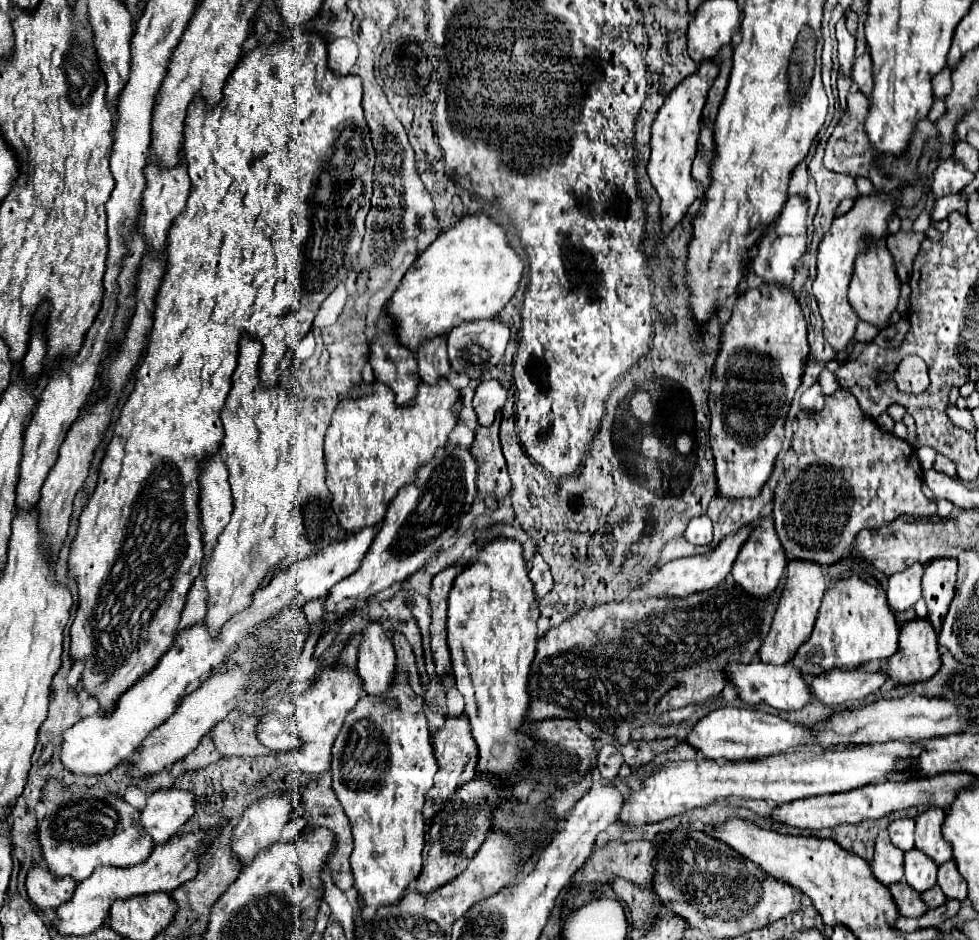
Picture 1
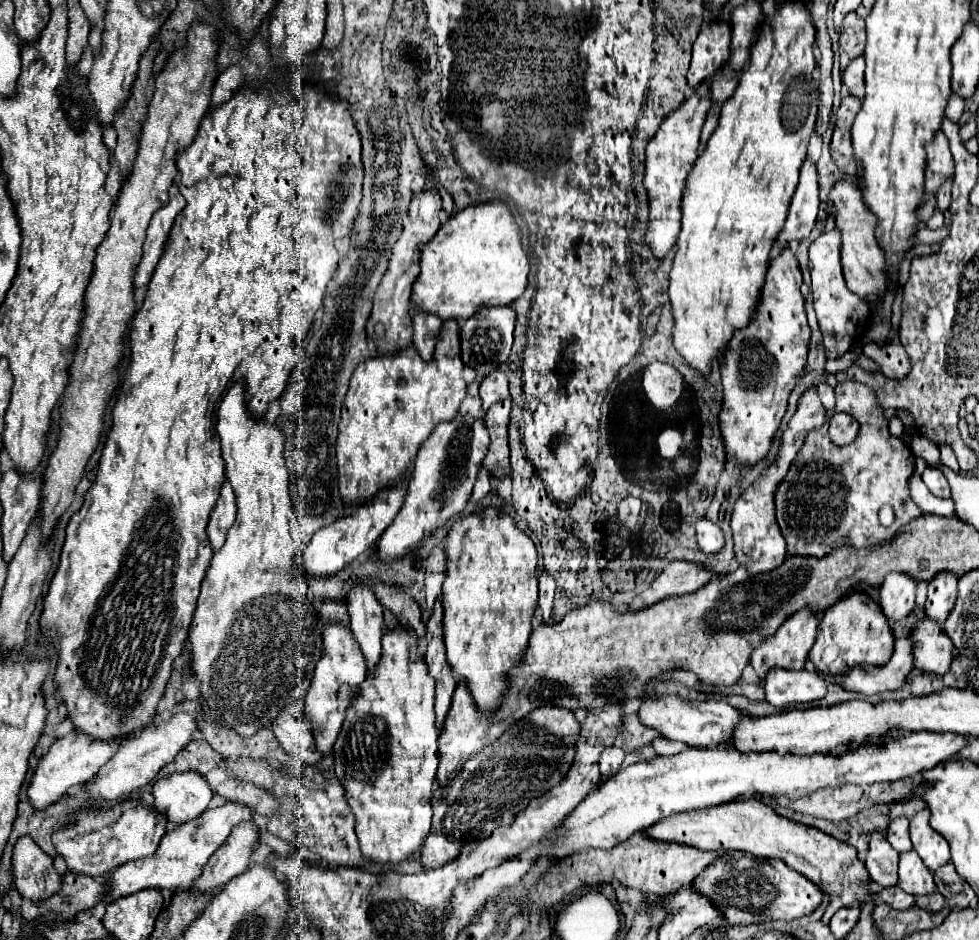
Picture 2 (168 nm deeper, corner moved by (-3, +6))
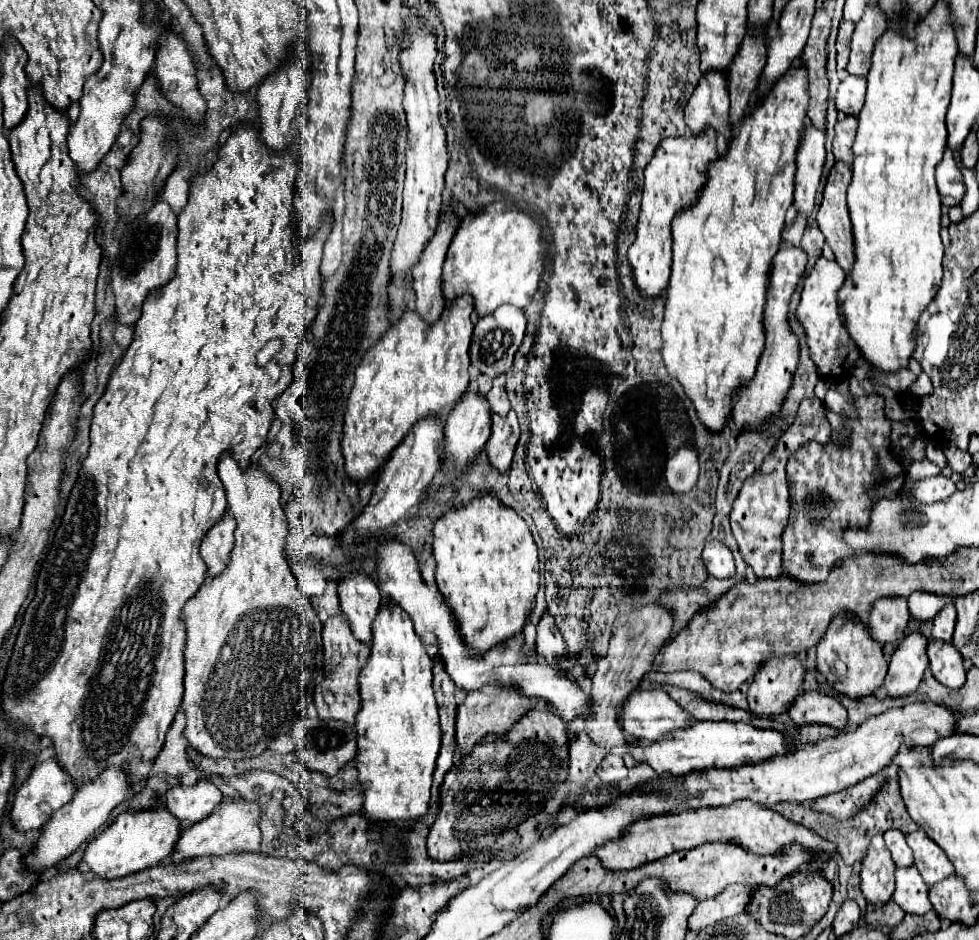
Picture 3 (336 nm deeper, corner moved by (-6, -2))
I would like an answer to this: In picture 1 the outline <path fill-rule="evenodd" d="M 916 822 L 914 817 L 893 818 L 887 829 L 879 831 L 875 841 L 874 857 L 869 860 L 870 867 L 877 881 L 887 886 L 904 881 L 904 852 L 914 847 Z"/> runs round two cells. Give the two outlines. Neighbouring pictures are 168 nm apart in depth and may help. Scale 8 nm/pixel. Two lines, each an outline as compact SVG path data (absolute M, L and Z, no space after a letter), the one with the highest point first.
M904 816L893 818L887 827L891 842L901 851L907 852L914 847L914 833L916 822L914 817Z
M887 829L879 831L875 841L874 857L869 860L877 881L887 886L904 881L904 851L891 842Z

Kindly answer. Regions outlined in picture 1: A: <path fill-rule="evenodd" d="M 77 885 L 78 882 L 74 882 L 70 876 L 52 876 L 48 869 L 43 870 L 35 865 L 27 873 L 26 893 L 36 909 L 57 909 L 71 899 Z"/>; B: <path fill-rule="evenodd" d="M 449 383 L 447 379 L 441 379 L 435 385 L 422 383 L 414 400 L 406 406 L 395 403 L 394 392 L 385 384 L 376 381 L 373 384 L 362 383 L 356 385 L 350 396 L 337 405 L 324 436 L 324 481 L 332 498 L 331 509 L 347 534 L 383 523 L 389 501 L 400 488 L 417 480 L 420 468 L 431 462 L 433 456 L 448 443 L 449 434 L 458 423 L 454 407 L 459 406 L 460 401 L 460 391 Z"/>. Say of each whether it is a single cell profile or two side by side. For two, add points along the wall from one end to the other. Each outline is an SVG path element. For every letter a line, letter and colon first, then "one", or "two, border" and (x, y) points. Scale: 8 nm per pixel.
A: one
B: one

